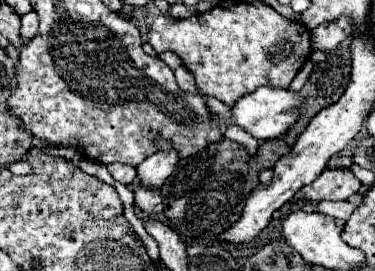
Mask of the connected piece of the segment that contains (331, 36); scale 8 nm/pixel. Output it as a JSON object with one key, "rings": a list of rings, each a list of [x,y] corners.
{"rings":[[[342,17],[340,21],[328,23],[328,25],[318,25],[314,27],[312,33],[312,51],[332,51],[338,47],[338,43],[350,35],[350,23]]]}

